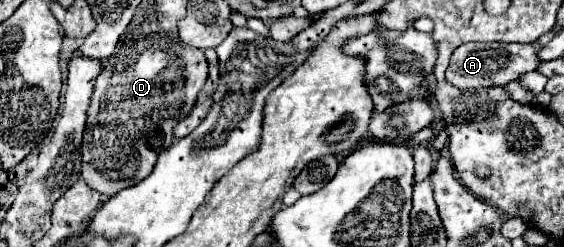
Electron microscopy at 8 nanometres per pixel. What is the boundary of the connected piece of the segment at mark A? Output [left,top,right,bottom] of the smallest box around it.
[446,42,540,90]

